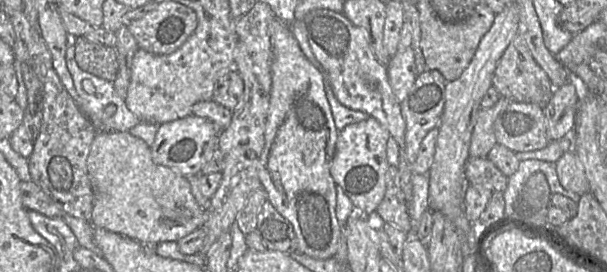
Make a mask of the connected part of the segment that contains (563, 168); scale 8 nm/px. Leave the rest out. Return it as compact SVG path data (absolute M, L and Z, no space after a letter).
M569 149L556 161L556 171L561 185L579 195L589 192L584 167L576 153Z

